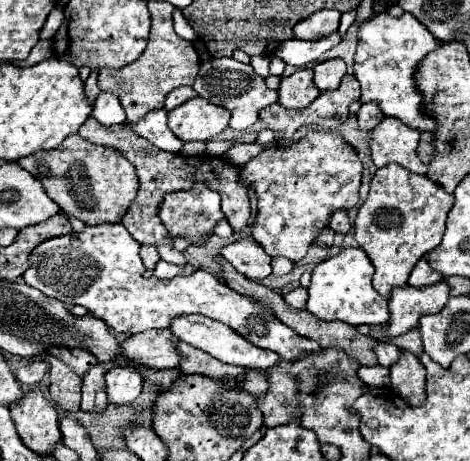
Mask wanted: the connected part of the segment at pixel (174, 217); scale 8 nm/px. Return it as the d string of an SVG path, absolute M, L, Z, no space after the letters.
M193 187L191 191L167 193L165 199L163 199L163 205L159 209L159 217L161 217L161 221L163 221L169 235L187 237L187 239L191 239L193 245L203 245L203 241L209 235L213 235L215 225L223 219L219 193L215 193L207 187Z

